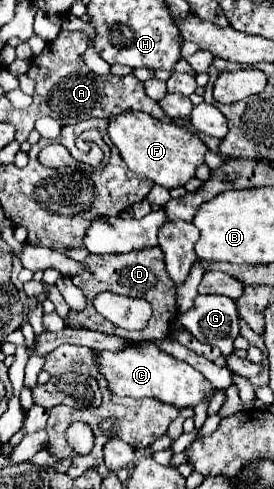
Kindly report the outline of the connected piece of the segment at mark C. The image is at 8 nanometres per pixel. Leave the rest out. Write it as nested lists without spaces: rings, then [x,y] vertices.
[[[138,342],[130,344],[120,352],[94,352],[94,360],[98,370],[102,372],[108,388],[116,396],[132,396],[132,398],[156,398],[160,402],[172,404],[176,408],[196,406],[200,400],[212,400],[214,386],[190,364],[176,360],[174,356],[166,354],[152,342]]]

